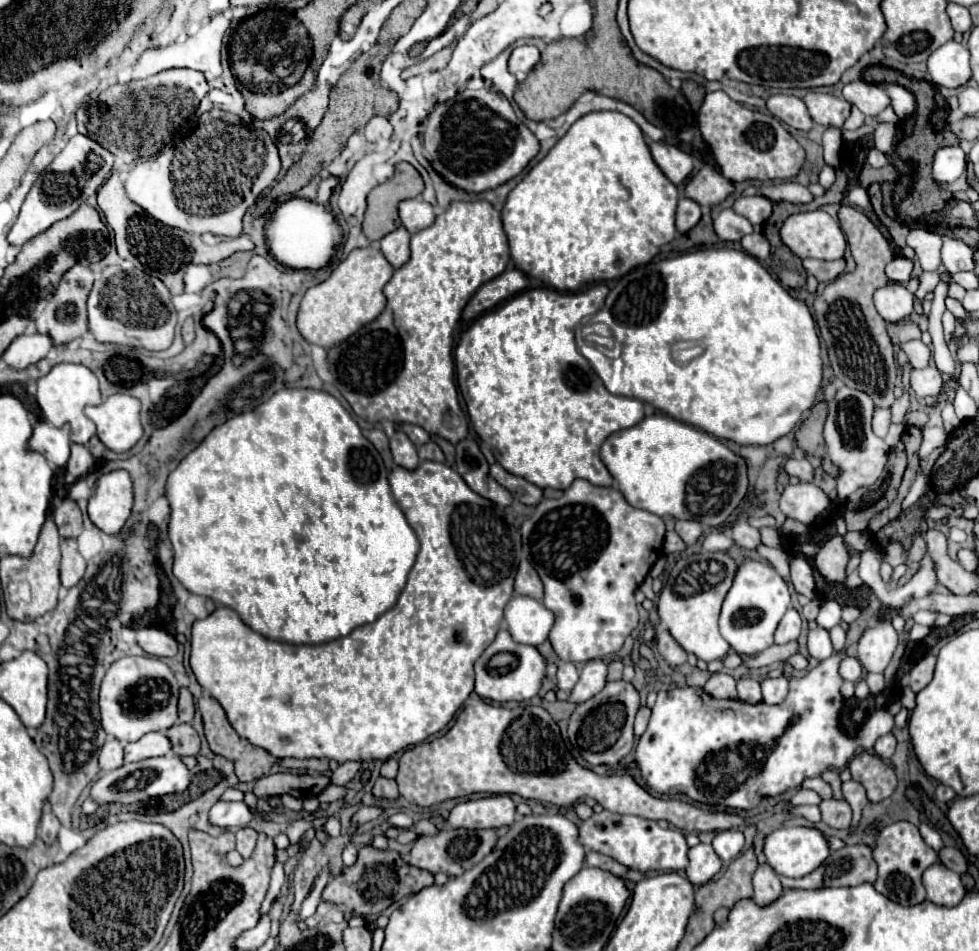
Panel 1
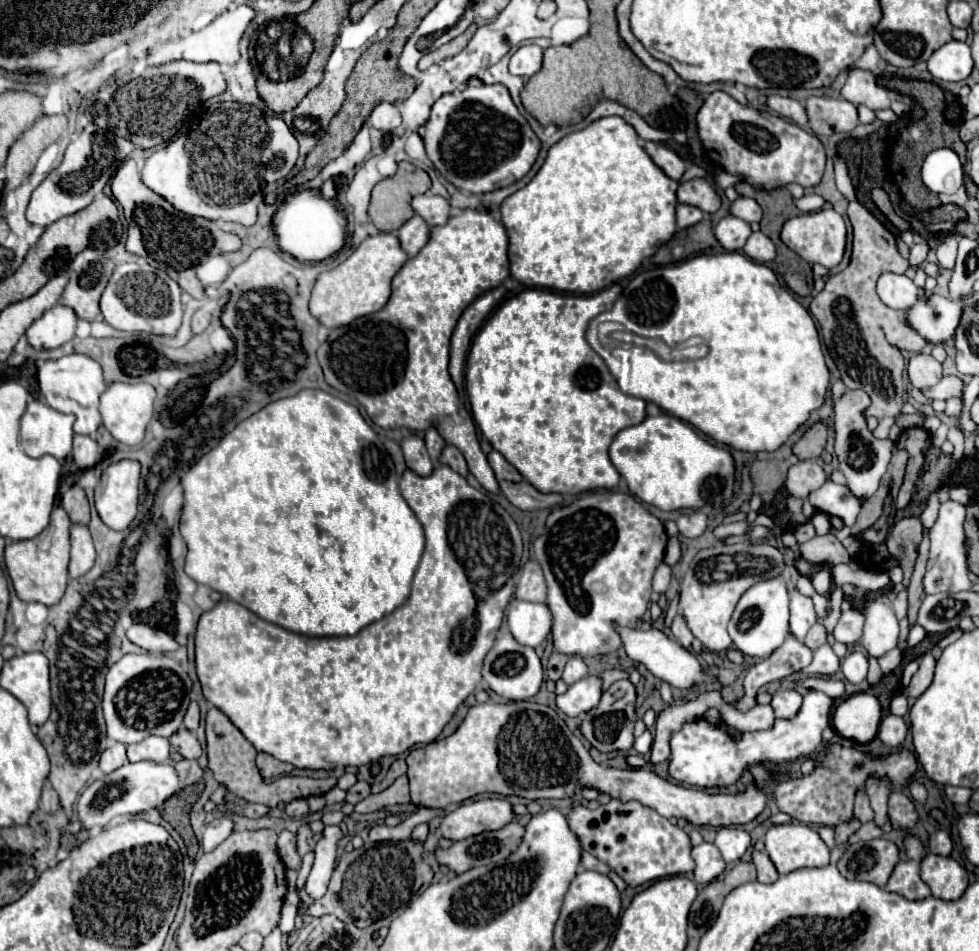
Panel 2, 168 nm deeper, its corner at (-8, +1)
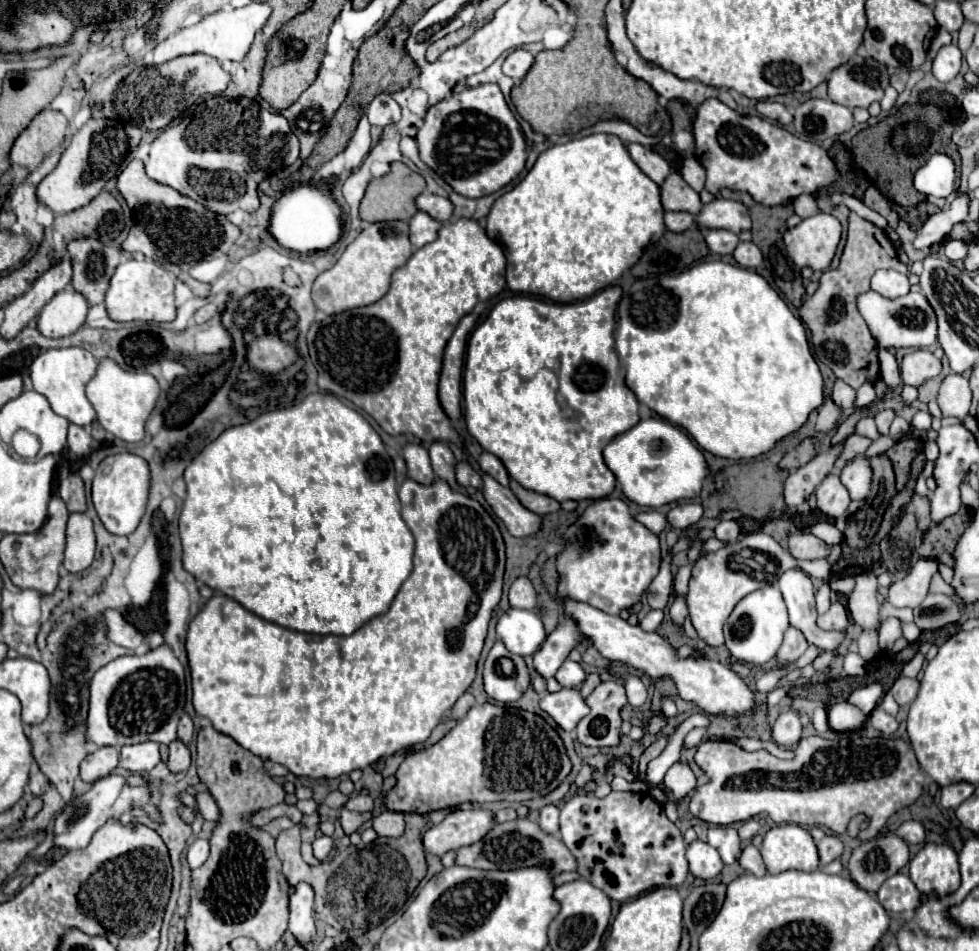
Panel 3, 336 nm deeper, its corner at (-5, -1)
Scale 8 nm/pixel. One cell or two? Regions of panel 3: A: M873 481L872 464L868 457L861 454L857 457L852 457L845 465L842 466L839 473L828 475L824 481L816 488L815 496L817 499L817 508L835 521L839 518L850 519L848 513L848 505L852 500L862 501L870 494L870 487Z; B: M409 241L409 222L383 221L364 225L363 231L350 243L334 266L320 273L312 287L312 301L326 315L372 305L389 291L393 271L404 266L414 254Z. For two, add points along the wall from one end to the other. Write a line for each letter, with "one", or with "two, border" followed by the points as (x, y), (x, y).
A: two, border (838, 473), (841, 484), (853, 499)
B: one

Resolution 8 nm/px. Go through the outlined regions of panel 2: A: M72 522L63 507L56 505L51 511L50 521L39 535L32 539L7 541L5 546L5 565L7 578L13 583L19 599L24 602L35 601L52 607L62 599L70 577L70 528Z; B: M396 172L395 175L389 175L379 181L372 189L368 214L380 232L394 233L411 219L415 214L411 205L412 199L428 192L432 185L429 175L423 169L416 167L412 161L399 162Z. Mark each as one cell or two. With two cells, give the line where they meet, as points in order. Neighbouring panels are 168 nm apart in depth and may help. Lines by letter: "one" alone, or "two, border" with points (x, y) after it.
A: one
B: one

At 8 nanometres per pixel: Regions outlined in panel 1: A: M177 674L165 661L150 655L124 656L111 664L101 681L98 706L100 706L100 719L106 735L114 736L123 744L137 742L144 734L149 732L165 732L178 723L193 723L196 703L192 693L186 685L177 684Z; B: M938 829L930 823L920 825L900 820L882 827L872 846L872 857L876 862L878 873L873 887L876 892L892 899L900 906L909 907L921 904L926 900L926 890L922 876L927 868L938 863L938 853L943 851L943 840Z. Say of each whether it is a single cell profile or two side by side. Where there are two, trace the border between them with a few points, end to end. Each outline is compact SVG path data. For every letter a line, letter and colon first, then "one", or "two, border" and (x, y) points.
A: two, border (182, 685), (177, 696), (177, 714), (180, 722)
B: two, border (918, 825), (917, 829), (922, 840), (937, 853)

